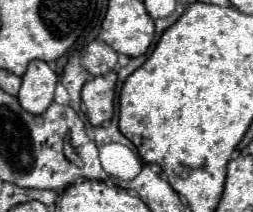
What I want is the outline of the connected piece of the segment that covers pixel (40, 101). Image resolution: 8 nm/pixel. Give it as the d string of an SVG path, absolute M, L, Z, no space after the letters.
M33 60L23 76L21 90L17 94L19 104L31 114L43 114L53 102L53 90L57 74L43 60Z

